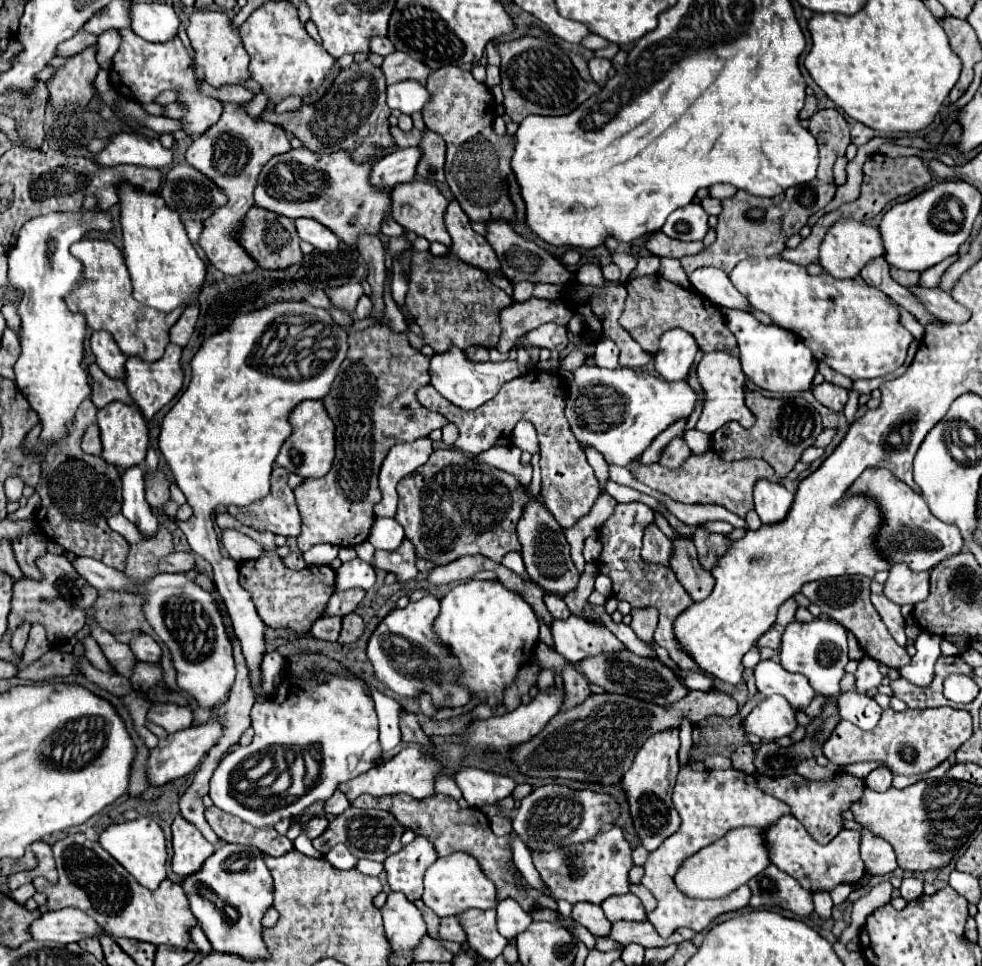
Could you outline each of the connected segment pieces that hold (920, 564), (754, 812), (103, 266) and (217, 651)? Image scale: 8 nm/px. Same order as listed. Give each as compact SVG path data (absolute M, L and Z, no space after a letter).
M867 469L861 473L861 477L851 487L853 493L865 493L875 497L883 509L883 529L879 533L881 551L887 555L891 563L905 561L913 571L931 571L937 567L943 559L957 555L963 547L961 533L955 525L943 523L935 519L929 513L929 507L921 495L917 495L911 487L907 487L903 481L899 481L891 471L887 469Z
M691 765L681 767L679 775L677 775L677 783L673 787L673 803L681 815L681 827L677 833L667 837L657 851L653 851L649 855L647 863L643 865L645 875L641 881L659 901L657 909L649 915L649 921L655 925L655 929L659 931L661 937L669 937L679 927L689 927L699 933L699 931L707 929L719 915L737 911L737 909L743 909L749 905L751 891L747 885L735 889L733 893L729 893L723 899L713 899L713 901L693 899L693 897L687 897L685 893L679 893L673 877L675 877L677 869L683 865L685 857L695 855L699 849L715 843L717 839L721 839L727 831L731 831L735 827L741 827L741 825L767 827L767 825L773 825L775 819L779 819L783 815L791 815L791 809L783 801L763 793L755 785L753 775L741 773L737 769L697 771Z
M83 239L71 245L71 253L83 263L83 283L65 297L69 311L83 313L87 325L93 331L107 331L127 357L139 357L143 361L159 361L169 345L169 329L181 315L181 309L171 313L159 313L151 307L139 305L131 295L131 279L125 267L121 251L103 239Z
M161 573L147 583L143 597L147 599L147 621L171 649L179 687L203 707L221 705L235 681L235 663L231 641L213 595L185 575Z

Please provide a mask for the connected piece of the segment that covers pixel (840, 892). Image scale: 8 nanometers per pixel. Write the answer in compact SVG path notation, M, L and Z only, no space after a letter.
M843 883L843 885L837 885L833 891L831 891L831 899L833 899L833 905L841 905L847 897L849 897L849 893L853 891L853 887L851 885L847 885L847 883Z

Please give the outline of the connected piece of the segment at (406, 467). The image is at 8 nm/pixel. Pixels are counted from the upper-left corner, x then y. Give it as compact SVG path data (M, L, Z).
M427 437L417 439L413 443L399 443L389 449L381 473L379 473L379 489L383 493L381 503L375 505L377 517L395 517L397 513L397 483L401 477L413 473L419 465L425 465L429 455L433 453L433 445Z

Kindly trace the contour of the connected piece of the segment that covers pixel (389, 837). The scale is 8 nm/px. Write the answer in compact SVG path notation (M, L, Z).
M349 807L329 823L329 827L327 827L327 831L323 835L313 839L313 847L319 853L325 855L325 853L331 851L331 847L335 847L337 843L343 843L343 845L349 847L349 851L357 859L373 859L373 861L383 863L389 855L397 853L403 847L401 845L401 835L403 835L403 829L395 821L395 817L391 817L389 813L379 811L379 809L355 809L355 807Z

